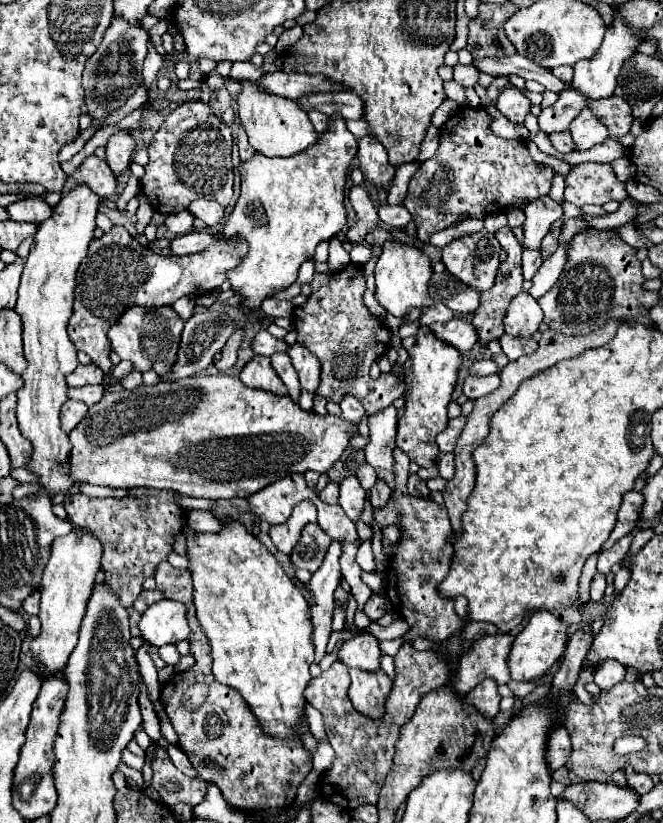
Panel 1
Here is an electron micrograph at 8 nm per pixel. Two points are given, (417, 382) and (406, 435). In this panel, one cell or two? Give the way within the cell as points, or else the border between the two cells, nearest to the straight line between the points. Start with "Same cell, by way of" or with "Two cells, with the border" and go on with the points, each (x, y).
Same cell, by way of (411, 409)

